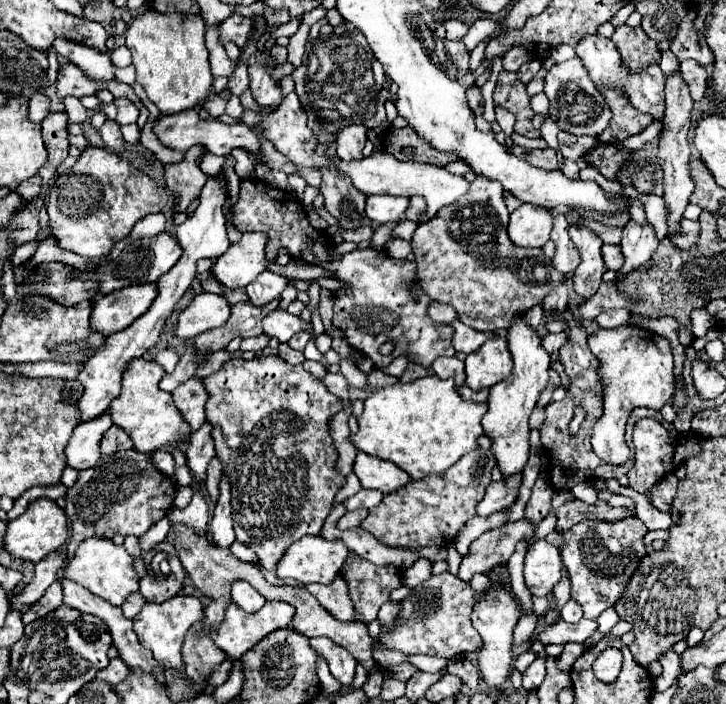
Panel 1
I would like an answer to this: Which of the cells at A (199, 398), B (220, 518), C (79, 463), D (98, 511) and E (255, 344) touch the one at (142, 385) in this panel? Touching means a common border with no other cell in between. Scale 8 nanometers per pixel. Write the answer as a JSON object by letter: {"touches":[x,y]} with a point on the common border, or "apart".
{"A":{"touches":[180,412]},"B":"apart","C":{"touches":[111,417]},"D":{"touches":[142,452]},"E":"apart"}

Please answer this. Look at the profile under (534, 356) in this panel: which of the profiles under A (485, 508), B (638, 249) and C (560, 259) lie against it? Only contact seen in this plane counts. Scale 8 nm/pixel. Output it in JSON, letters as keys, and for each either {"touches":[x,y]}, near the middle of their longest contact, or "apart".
{"A":{"touches":[512,474]},"B":"apart","C":"apart"}

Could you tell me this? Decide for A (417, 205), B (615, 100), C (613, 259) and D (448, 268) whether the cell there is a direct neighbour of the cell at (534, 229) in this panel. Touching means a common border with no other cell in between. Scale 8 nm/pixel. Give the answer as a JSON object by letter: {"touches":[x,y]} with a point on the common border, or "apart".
{"A":"apart","B":"apart","C":"apart","D":{"touches":[511,239]}}

